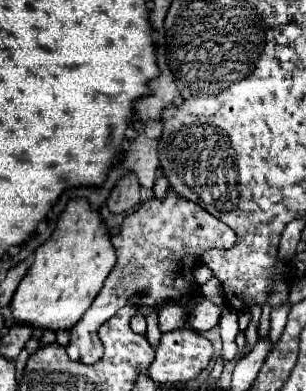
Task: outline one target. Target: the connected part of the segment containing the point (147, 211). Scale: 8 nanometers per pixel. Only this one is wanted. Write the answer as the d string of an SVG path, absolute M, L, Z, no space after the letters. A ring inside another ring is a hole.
M169 191L163 201L151 197L143 201L135 211L131 211L125 217L121 231L117 235L111 235L111 241L117 251L117 265L109 273L93 305L81 317L79 325L71 329L67 355L79 363L95 363L103 357L103 345L97 337L97 331L127 301L133 301L135 305L155 307L173 299L183 305L189 305L189 295L199 293L199 287L191 275L195 269L193 257L199 257L203 249L209 247L227 249L237 241L237 237L229 225L215 219L199 205Z

